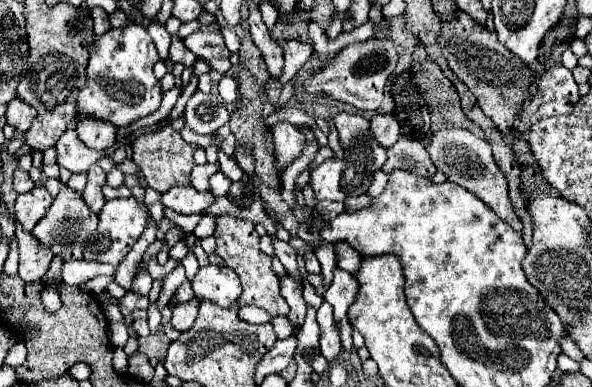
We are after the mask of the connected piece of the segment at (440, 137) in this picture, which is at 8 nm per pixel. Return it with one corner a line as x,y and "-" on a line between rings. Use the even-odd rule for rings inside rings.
442,129
442,131
434,133
430,139
424,139
424,147
428,149
430,159
434,161
436,169
442,171
448,177
448,181
458,183
464,189
468,189
470,193
474,193
500,219
510,223
512,229
522,231
522,221
520,221
516,207
508,195
508,179
504,177
502,169
496,165
494,155
492,155
492,147
486,139
478,139
466,129

